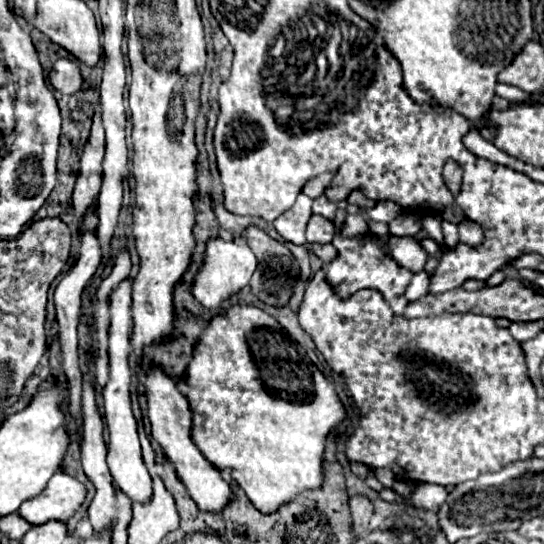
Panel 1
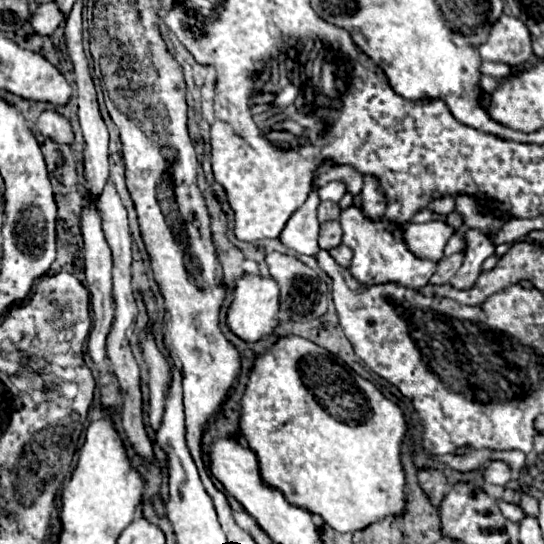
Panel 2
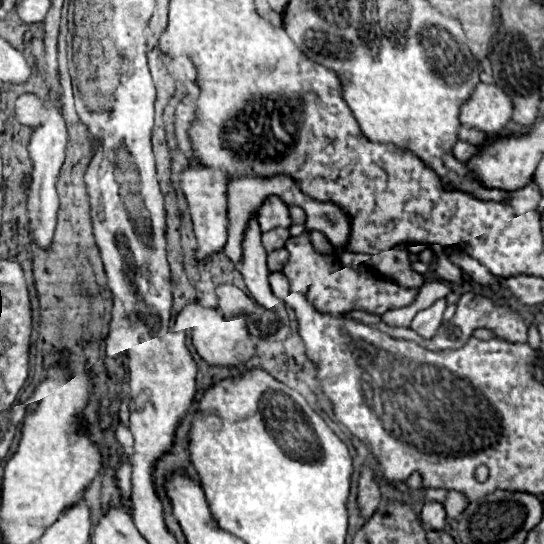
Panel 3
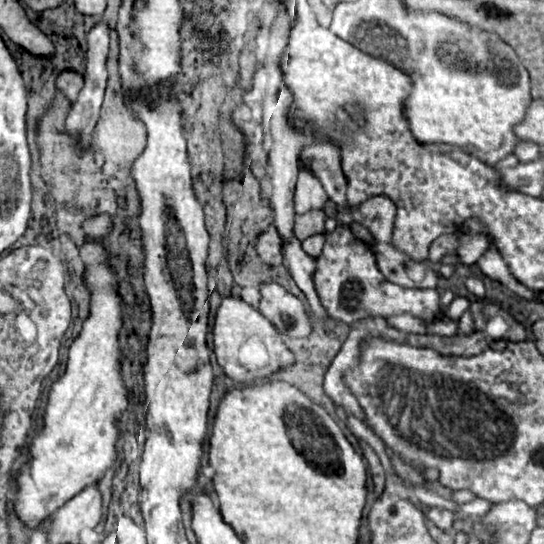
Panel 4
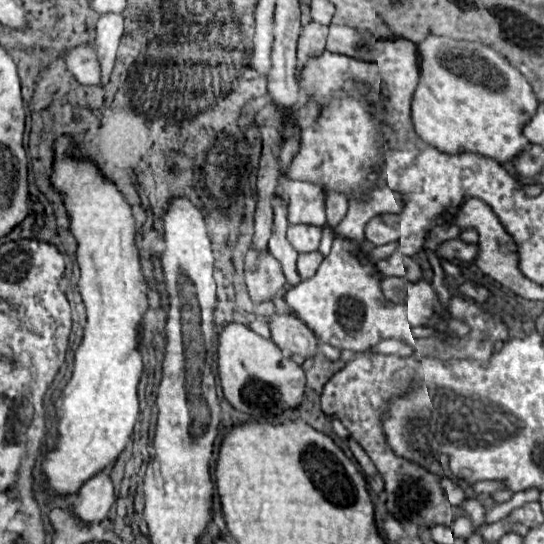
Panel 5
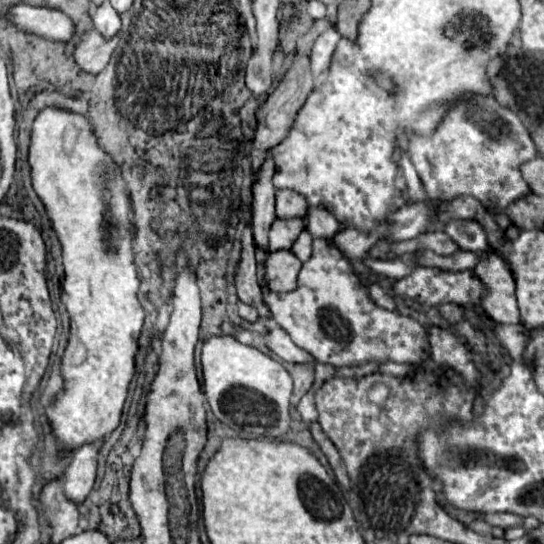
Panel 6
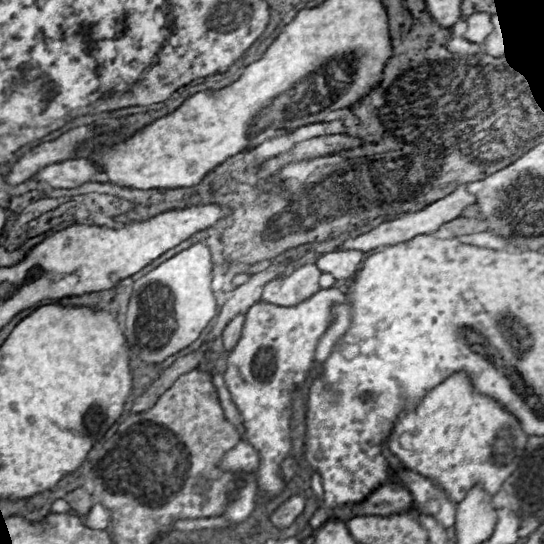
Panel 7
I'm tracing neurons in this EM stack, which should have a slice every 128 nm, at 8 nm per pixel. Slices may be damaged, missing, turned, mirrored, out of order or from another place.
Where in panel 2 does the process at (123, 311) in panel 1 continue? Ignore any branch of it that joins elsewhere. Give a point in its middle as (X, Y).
(199, 536)

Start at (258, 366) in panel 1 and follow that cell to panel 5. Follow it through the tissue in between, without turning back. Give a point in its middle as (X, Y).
(302, 514)

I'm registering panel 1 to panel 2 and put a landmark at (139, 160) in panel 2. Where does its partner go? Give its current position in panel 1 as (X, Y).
(150, 113)

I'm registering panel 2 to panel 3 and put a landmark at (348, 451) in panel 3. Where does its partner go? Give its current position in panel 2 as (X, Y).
(411, 415)

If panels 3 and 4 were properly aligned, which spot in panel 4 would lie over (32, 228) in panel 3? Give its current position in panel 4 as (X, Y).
(64, 223)

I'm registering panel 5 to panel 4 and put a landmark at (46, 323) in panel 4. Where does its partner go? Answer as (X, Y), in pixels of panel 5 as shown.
(51, 327)

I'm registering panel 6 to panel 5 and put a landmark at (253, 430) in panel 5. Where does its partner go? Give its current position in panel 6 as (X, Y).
(232, 434)

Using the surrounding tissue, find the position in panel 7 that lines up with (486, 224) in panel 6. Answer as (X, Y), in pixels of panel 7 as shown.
(416, 460)

